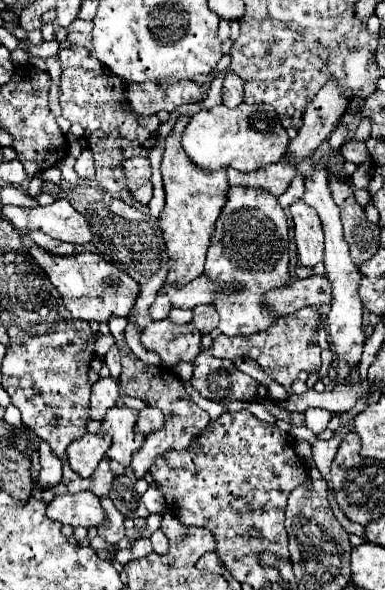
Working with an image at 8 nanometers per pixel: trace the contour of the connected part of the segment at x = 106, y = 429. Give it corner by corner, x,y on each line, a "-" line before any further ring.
111,407
101,421
101,431
111,437
111,447
109,447
109,459
115,459
129,467
131,457
135,451
141,449
145,437
135,433
135,419
137,411
129,407

